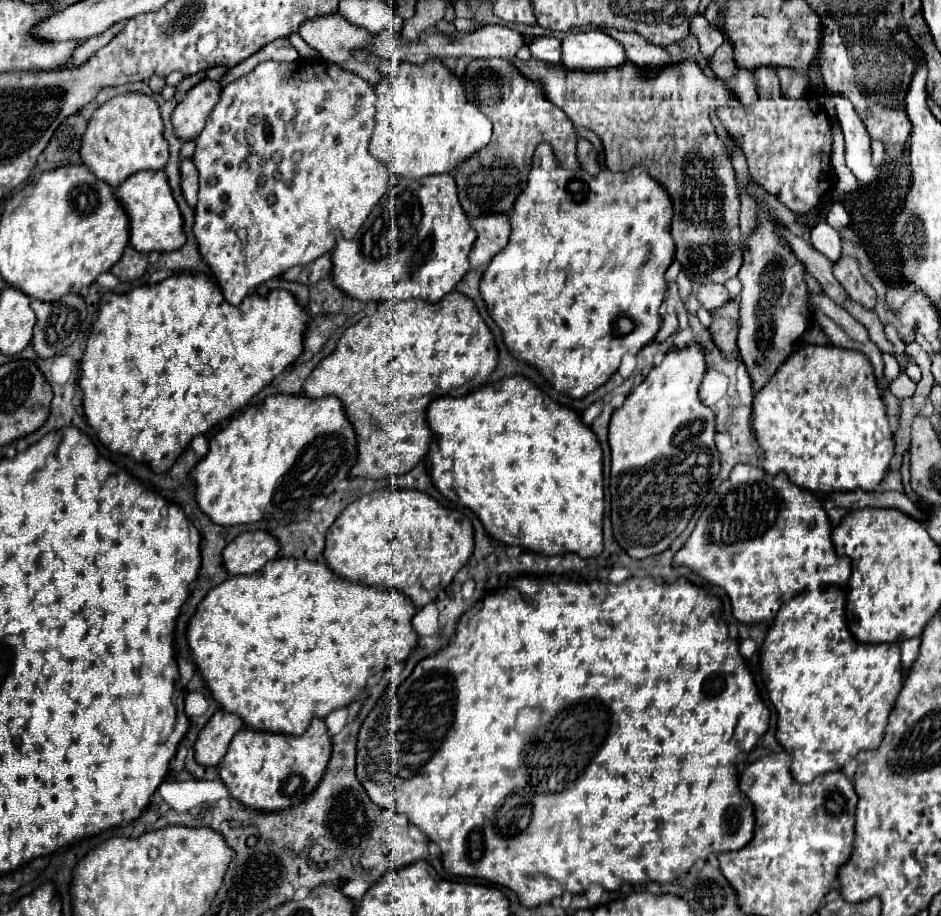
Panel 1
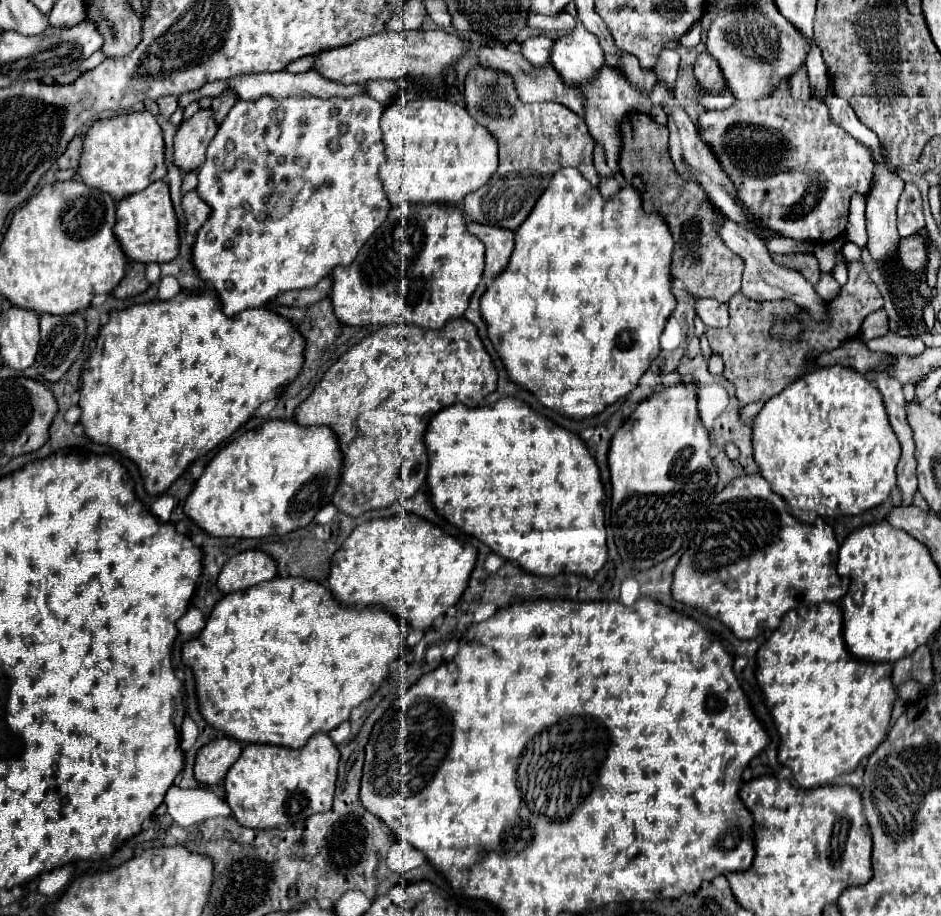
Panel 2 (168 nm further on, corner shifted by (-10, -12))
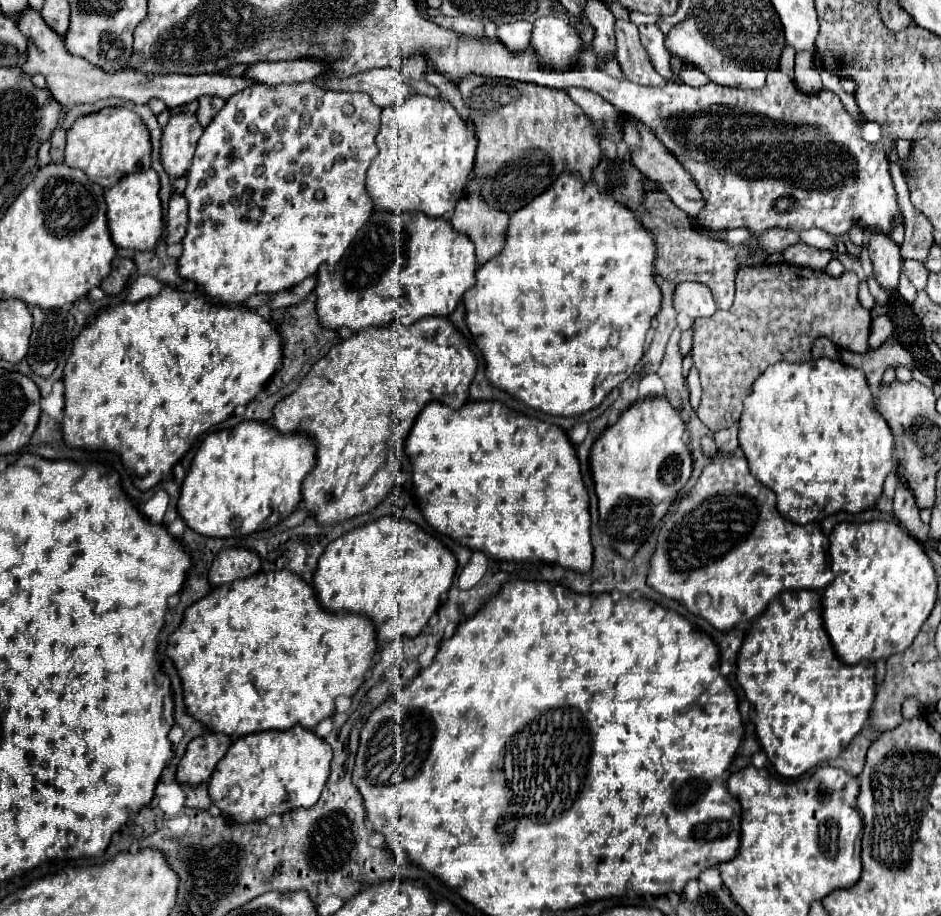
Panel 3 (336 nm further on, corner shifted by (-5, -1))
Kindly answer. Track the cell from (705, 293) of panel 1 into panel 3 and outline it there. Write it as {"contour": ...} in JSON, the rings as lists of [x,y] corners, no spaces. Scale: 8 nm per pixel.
{"contour":[[[678,283],[674,291],[674,307],[678,313],[686,313],[692,319],[716,313],[712,291],[700,283]]]}

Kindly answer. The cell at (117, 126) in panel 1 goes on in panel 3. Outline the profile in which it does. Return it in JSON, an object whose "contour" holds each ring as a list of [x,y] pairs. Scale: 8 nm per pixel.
{"contour":[[[106,107],[98,113],[84,115],[74,121],[74,125],[68,129],[64,163],[68,167],[82,169],[94,183],[108,189],[130,173],[148,171],[150,155],[150,131],[140,119],[140,115],[126,107]]]}

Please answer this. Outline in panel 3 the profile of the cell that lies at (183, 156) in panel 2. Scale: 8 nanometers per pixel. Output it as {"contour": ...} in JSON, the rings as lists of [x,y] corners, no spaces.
{"contour":[[[194,113],[172,115],[162,135],[162,165],[172,177],[182,177],[188,173],[192,155],[196,151],[198,139],[202,137],[204,127],[198,123]]]}

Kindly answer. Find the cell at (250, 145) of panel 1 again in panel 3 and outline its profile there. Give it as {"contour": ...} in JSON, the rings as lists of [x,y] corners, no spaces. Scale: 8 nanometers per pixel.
{"contour":[[[292,83],[286,87],[262,87],[262,85],[252,85],[230,99],[226,99],[224,109],[212,119],[212,123],[204,129],[204,135],[200,137],[198,149],[194,153],[194,161],[188,173],[188,187],[184,191],[188,199],[188,233],[182,239],[184,251],[182,257],[178,259],[180,265],[180,275],[186,279],[194,279],[202,291],[212,299],[216,305],[226,305],[226,303],[244,303],[250,295],[256,293],[278,293],[284,291],[286,287],[294,287],[306,277],[314,275],[322,263],[328,263],[334,267],[340,257],[344,255],[346,247],[352,243],[354,235],[360,231],[360,227],[370,219],[374,207],[372,199],[368,197],[366,191],[366,171],[372,163],[372,159],[378,153],[376,147],[376,135],[380,129],[380,107],[376,107],[370,99],[370,95],[362,93],[350,93],[350,91],[326,91],[316,87],[314,83]]]}

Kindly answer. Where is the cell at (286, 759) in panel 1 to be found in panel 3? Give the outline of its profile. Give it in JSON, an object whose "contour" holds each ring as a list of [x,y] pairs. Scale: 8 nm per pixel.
{"contour":[[[294,725],[288,731],[262,731],[262,733],[250,733],[244,737],[234,739],[230,745],[228,753],[220,759],[216,765],[210,783],[208,783],[208,793],[214,805],[236,819],[238,823],[248,823],[248,821],[264,821],[268,815],[282,815],[286,811],[294,811],[300,807],[312,807],[318,799],[320,793],[328,781],[330,775],[330,761],[332,761],[332,747],[320,739],[314,731],[304,729],[300,725]]]}

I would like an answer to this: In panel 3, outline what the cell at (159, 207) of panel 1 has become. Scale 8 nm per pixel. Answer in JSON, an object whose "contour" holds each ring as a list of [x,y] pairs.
{"contour":[[[154,169],[126,175],[114,187],[106,189],[104,199],[108,205],[108,229],[116,247],[134,251],[152,251],[156,247],[162,237],[162,203],[158,191],[160,183]]]}

